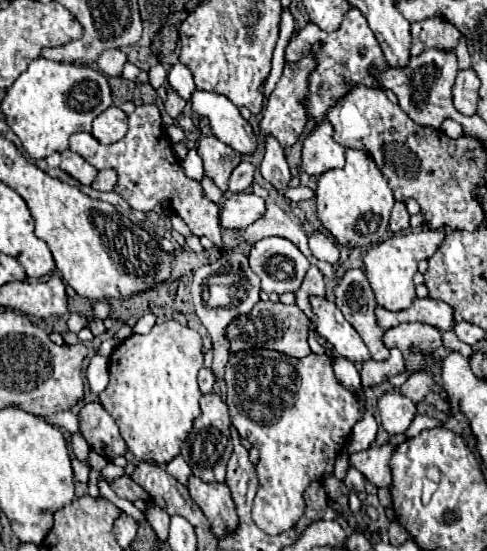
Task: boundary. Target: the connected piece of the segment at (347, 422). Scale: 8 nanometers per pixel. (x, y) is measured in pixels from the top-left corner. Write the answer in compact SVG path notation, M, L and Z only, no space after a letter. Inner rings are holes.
M250 349L232 355L226 365L224 381L228 389L226 405L230 423L236 427L240 437L246 437L260 453L260 461L256 463L260 487L254 497L252 519L264 533L280 535L292 529L304 515L306 503L302 495L308 485L312 481L324 481L334 473L336 455L346 445L354 423L360 421L362 409L366 407L364 389L360 387L358 391L352 391L344 387L332 371L332 357L328 353L310 353L304 359L294 359L268 349Z

